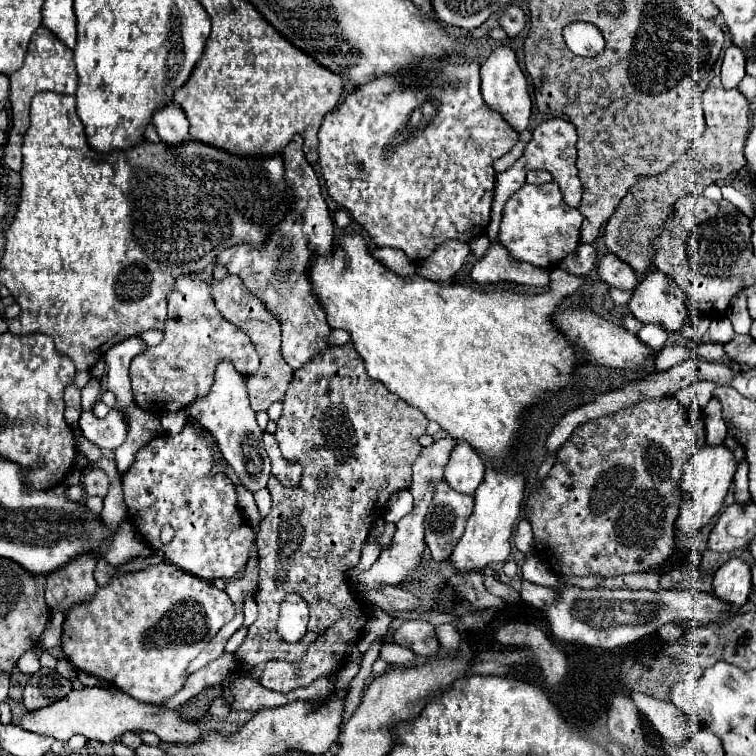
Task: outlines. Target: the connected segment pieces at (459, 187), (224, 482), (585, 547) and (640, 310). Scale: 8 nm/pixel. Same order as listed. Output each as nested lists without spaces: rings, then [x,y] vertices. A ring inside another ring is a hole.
[[[443,61],[443,63],[439,63],[439,71],[433,71],[429,77],[435,79],[435,87],[403,87],[403,83],[393,75],[385,75],[383,79],[373,79],[371,83],[349,93],[341,101],[341,105],[337,105],[335,111],[327,113],[323,119],[321,131],[319,131],[319,167],[321,167],[321,175],[325,179],[329,197],[341,209],[345,209],[369,233],[375,247],[401,249],[411,259],[413,265],[419,265],[425,259],[429,259],[429,255],[439,245],[443,245],[447,239],[471,241],[487,231],[491,201],[493,201],[493,193],[495,193],[493,163],[499,157],[503,157],[519,141],[519,133],[513,127],[509,127],[509,123],[505,123],[505,119],[501,119],[501,115],[497,115],[495,111],[485,107],[485,103],[481,99],[481,91],[479,91],[479,85],[481,85],[479,65],[475,61],[459,61],[459,63]]]
[[[189,423],[179,435],[157,435],[149,445],[145,445],[137,455],[133,465],[123,475],[123,493],[125,493],[125,505],[127,505],[127,517],[129,521],[139,529],[143,539],[153,547],[165,551],[165,557],[181,567],[183,571],[205,579],[233,579],[237,571],[241,571],[247,565],[249,549],[253,547],[253,529],[247,527],[239,507],[237,507],[237,495],[235,487],[229,477],[223,473],[213,473],[211,467],[215,465],[215,447],[211,437],[201,437]],[[163,525],[171,525],[175,529],[175,537],[171,543],[163,545],[159,535]]]
[[[673,397],[643,401],[619,413],[613,413],[613,415],[595,419],[591,423],[585,423],[583,427],[577,427],[571,433],[571,437],[563,443],[563,447],[557,451],[557,461],[551,467],[549,475],[535,489],[531,489],[527,503],[525,503],[525,519],[531,523],[533,535],[535,535],[535,555],[543,559],[551,567],[551,571],[555,571],[555,575],[563,575],[563,577],[571,577],[571,575],[585,577],[591,573],[599,573],[601,577],[615,577],[615,575],[625,575],[633,571],[647,571],[647,569],[657,567],[659,563],[665,563],[675,549],[673,531],[675,531],[675,519],[679,517],[679,503],[681,503],[681,489],[679,489],[681,471],[687,459],[691,459],[691,455],[695,453],[695,449],[699,451],[703,445],[705,445],[705,425],[703,425],[701,415],[697,411],[681,407]]]
[[[649,271],[637,285],[629,309],[641,323],[657,323],[667,333],[681,331],[687,317],[685,293],[659,271]]]

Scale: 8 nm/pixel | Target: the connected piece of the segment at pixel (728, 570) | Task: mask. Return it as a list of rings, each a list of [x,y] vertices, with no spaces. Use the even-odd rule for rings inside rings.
[[[729,559],[719,567],[713,577],[713,593],[725,603],[731,603],[731,611],[737,613],[751,591],[751,569],[743,559]]]

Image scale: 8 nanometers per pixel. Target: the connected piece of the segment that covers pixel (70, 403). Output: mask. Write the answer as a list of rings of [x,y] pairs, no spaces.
[[[75,385],[67,387],[67,391],[65,391],[65,405],[67,407],[75,407],[75,409],[81,407],[81,391]]]

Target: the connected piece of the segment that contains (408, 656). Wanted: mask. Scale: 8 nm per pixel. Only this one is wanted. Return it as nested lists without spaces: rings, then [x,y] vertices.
[[[391,643],[383,645],[379,657],[395,667],[411,667],[415,663],[415,653],[411,649],[401,645],[391,645]]]

